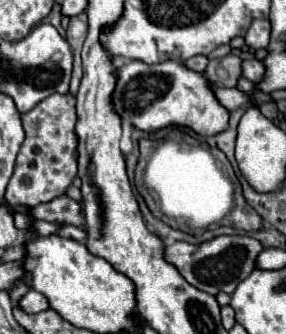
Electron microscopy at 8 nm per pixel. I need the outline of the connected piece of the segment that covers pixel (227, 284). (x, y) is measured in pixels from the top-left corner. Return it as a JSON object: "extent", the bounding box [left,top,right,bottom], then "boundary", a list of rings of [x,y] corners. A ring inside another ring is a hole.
{"extent":[165,235,263,295],"boundary":[[[221,235],[215,237],[211,241],[197,245],[185,243],[185,241],[175,241],[175,243],[167,243],[165,245],[165,261],[169,261],[179,273],[181,277],[191,283],[193,287],[217,295],[219,291],[225,293],[233,293],[237,289],[237,285],[247,279],[251,275],[251,271],[255,269],[255,257],[263,251],[263,245],[259,241],[255,241],[253,237],[247,235]]]}

